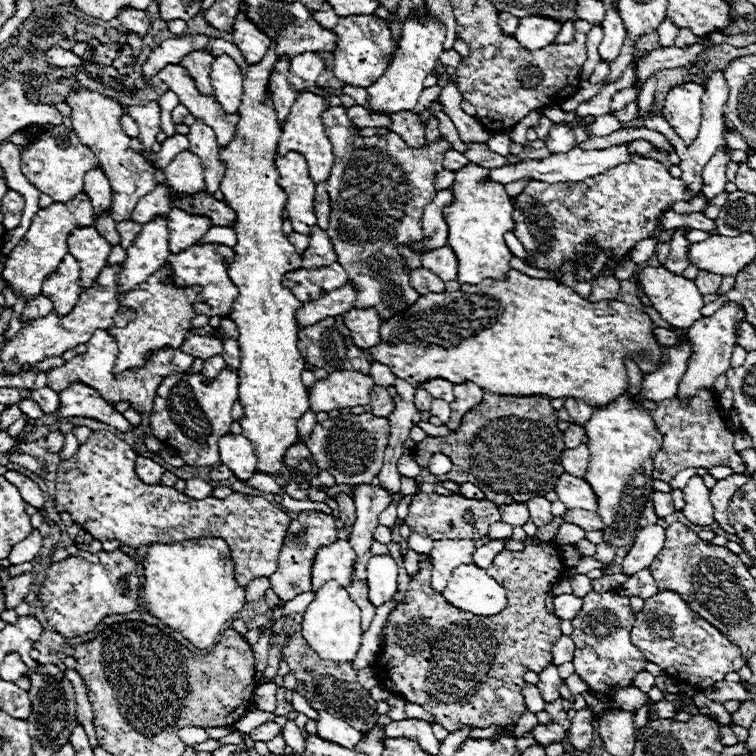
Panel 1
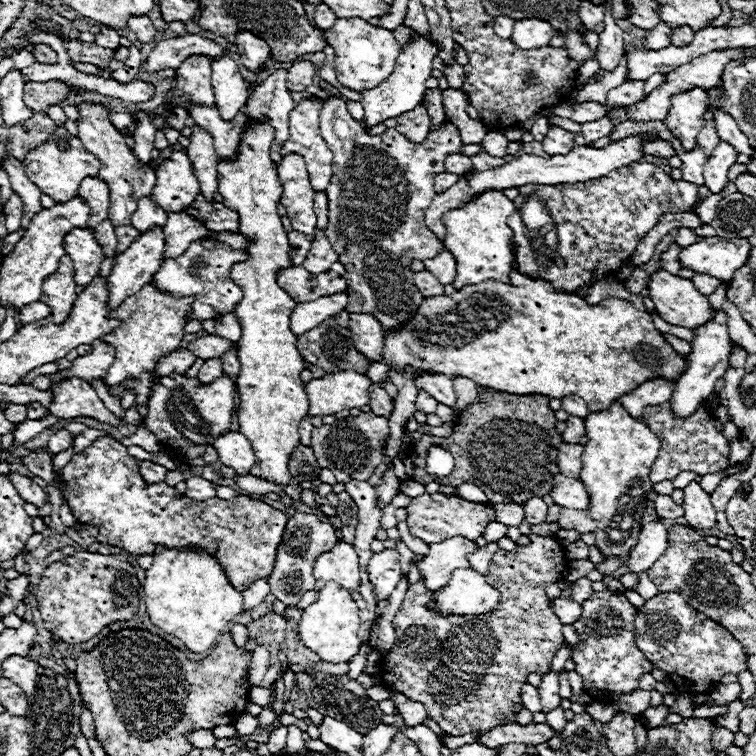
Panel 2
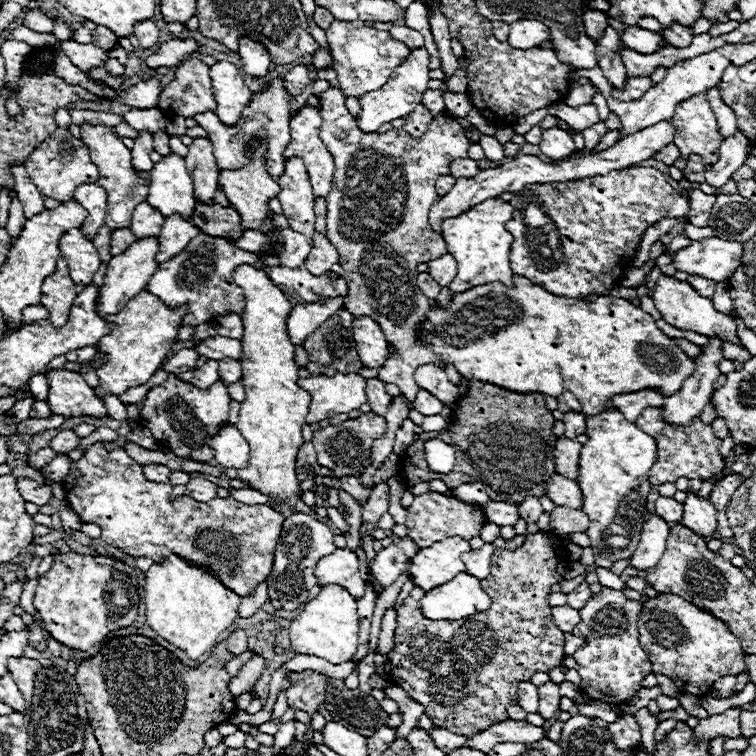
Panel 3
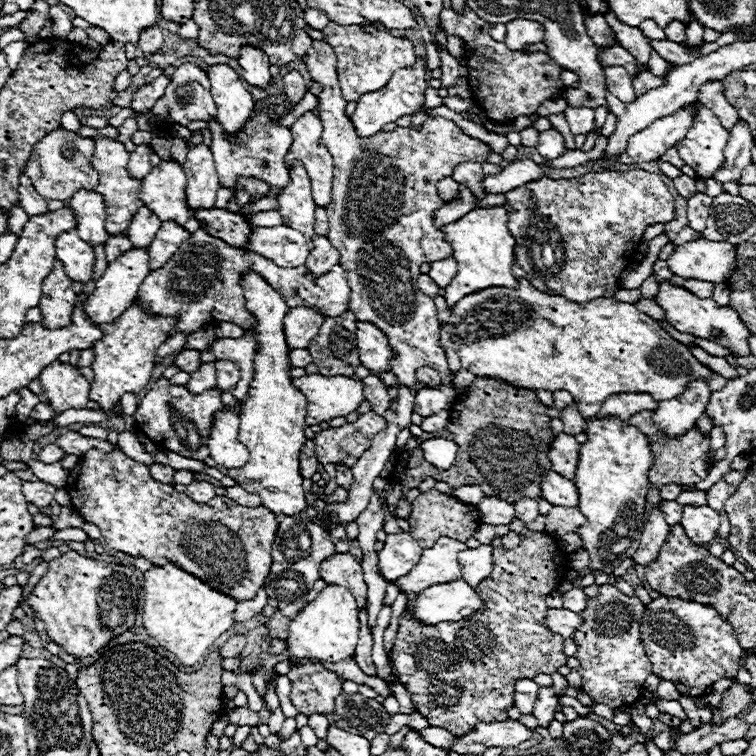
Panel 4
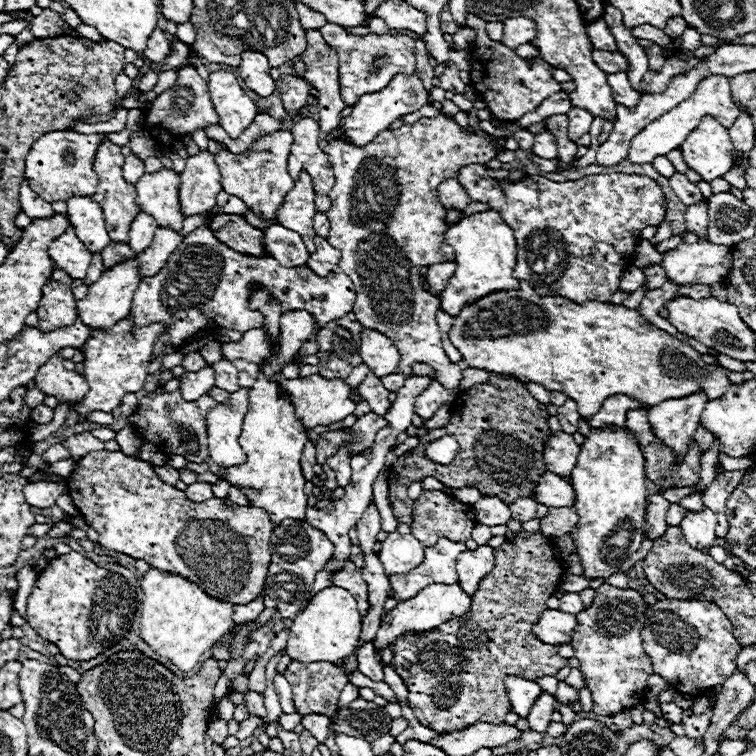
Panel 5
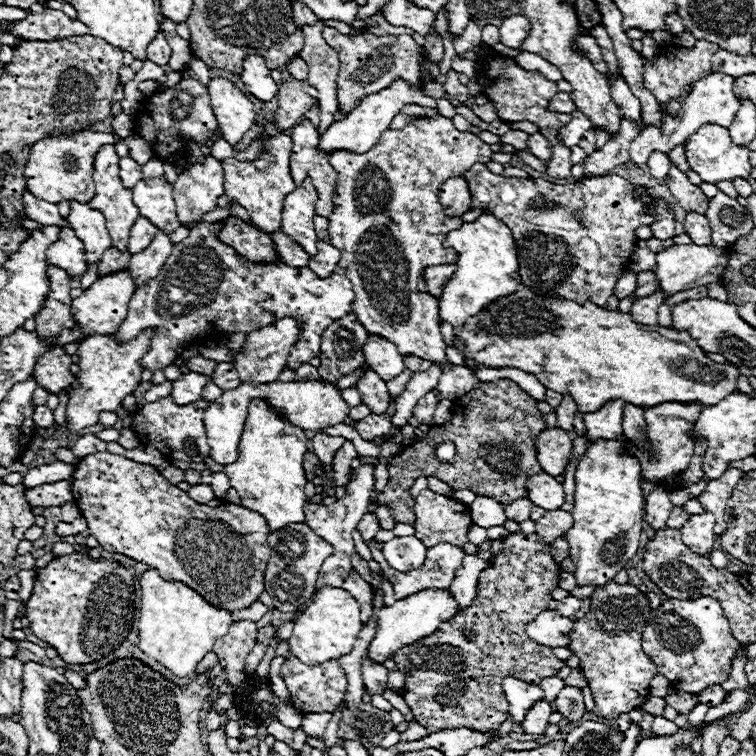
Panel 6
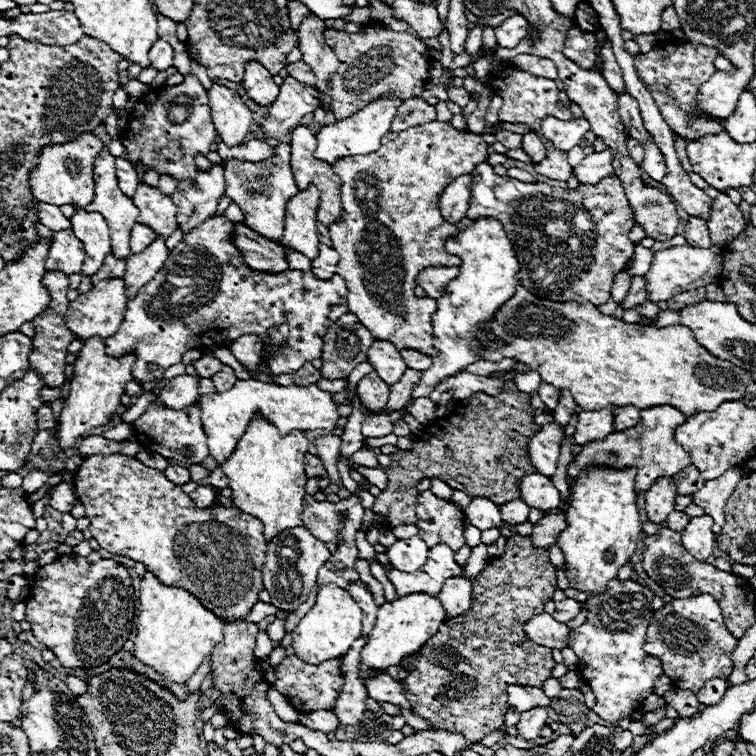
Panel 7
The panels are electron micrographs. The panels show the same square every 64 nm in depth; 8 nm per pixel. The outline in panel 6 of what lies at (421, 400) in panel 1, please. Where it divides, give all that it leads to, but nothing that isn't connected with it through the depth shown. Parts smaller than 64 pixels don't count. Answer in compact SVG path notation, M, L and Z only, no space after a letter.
M428 392L424 398L420 398L420 402L416 402L414 406L414 416L420 420L420 424L432 424L434 420L434 410L438 406L438 398L434 392Z

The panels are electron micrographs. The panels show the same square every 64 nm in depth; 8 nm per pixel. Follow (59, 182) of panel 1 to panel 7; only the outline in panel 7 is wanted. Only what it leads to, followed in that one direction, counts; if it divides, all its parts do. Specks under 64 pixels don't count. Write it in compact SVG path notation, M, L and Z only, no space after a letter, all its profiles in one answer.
M80 134L76 142L66 142L60 146L46 146L38 158L36 170L30 174L30 186L36 200L54 206L80 206L86 208L94 198L94 178L92 166L102 150L102 140L94 134Z

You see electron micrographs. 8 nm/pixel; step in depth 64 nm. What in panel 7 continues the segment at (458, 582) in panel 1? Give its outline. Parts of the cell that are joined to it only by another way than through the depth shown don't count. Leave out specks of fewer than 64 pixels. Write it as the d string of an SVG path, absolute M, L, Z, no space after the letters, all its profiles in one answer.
M410 594L408 598L398 598L394 602L386 602L378 610L378 620L376 626L366 642L366 646L360 652L360 680L366 686L366 680L370 672L382 670L386 672L390 666L400 666L404 658L418 654L418 650L438 632L438 626L444 620L442 606L436 598L428 594Z

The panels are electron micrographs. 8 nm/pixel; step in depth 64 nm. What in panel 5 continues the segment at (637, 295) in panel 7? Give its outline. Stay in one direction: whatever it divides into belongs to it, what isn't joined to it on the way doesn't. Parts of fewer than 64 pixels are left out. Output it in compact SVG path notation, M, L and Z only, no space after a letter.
M660 264L646 268L644 274L646 274L646 288L648 290L656 290L656 288L660 288L666 282L666 274L664 274Z

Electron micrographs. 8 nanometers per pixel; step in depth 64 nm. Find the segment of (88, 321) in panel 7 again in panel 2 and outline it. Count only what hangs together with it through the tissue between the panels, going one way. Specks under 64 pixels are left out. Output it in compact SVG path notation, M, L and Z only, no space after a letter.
M162 228L142 234L132 246L114 258L112 272L108 276L108 308L118 308L128 296L146 286L160 268L164 254Z

